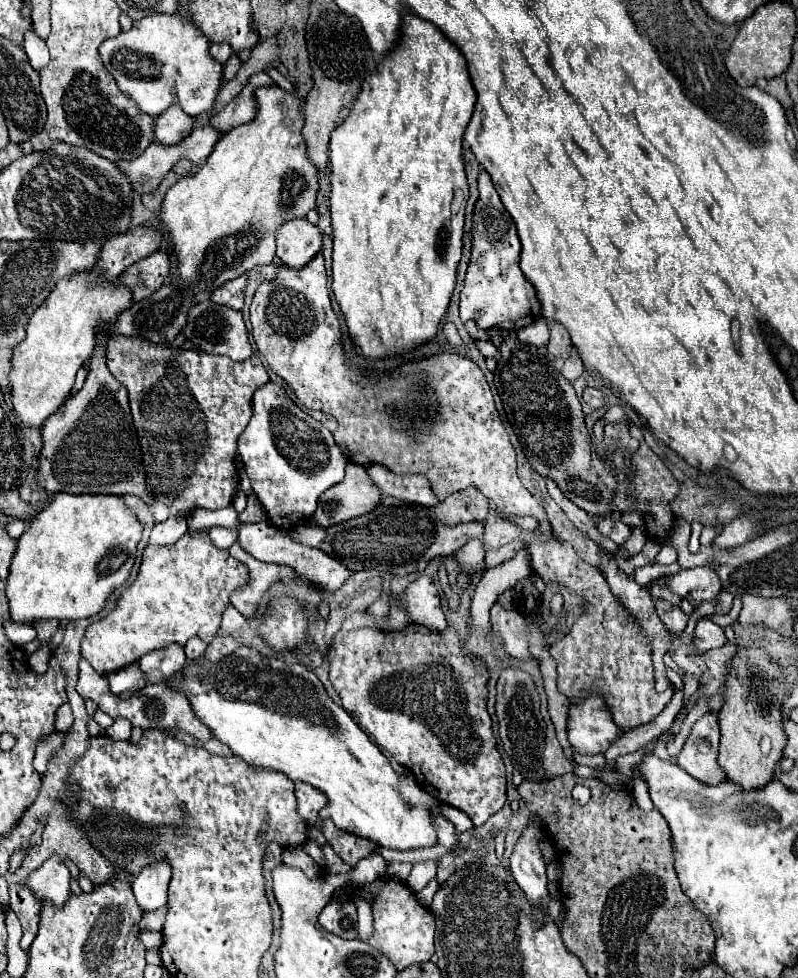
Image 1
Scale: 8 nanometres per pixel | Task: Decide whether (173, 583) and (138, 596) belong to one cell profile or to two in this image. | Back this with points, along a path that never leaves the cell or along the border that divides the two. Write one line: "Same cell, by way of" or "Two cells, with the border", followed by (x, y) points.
Same cell, by way of (155, 592)

